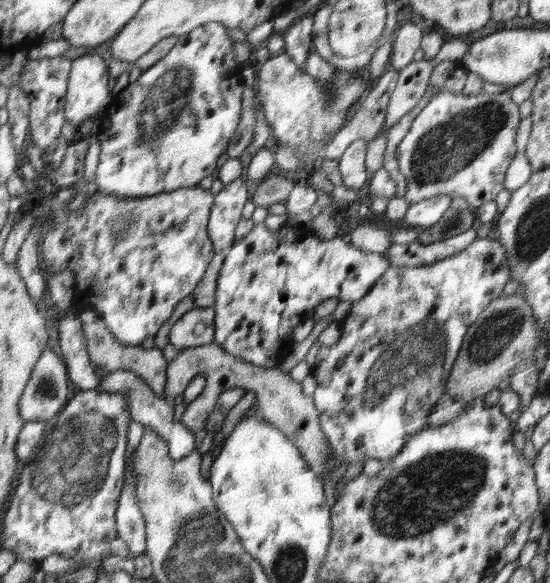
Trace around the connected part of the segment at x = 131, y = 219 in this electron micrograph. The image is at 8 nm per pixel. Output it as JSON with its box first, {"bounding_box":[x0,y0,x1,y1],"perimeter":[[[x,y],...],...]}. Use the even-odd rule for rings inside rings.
{"bounding_box":[42,186,214,345],"perimeter":[[[197,186],[153,197],[123,200],[96,192],[87,200],[87,204],[77,210],[65,208],[55,213],[51,229],[42,238],[43,262],[48,272],[54,274],[66,268],[74,272],[71,305],[75,309],[98,313],[107,330],[123,345],[141,344],[147,336],[153,336],[163,326],[181,298],[191,295],[205,276],[214,259],[209,233],[210,214],[211,192]]]}

